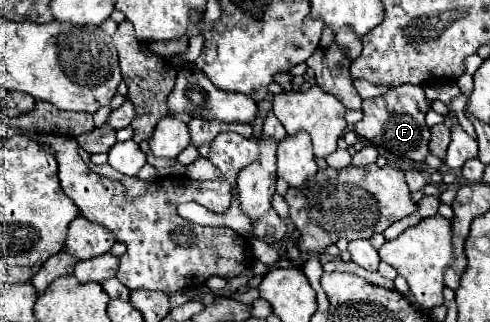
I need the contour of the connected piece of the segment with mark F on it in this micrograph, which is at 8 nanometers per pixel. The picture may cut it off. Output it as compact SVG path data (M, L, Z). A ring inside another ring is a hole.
M413 84L395 86L385 96L363 100L363 120L355 124L355 132L395 156L425 162L425 156L429 154L429 136L431 136L425 124L427 110L429 102L421 86Z

